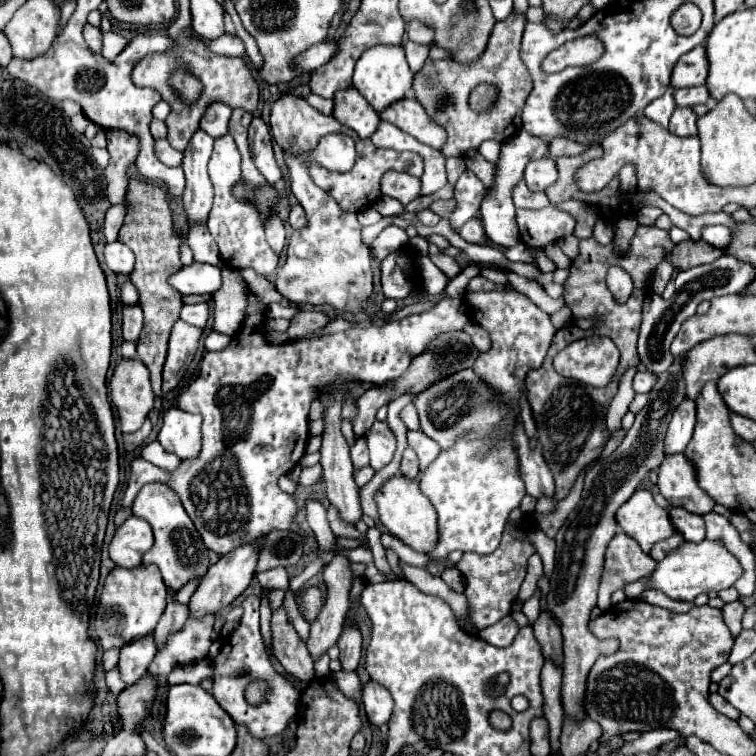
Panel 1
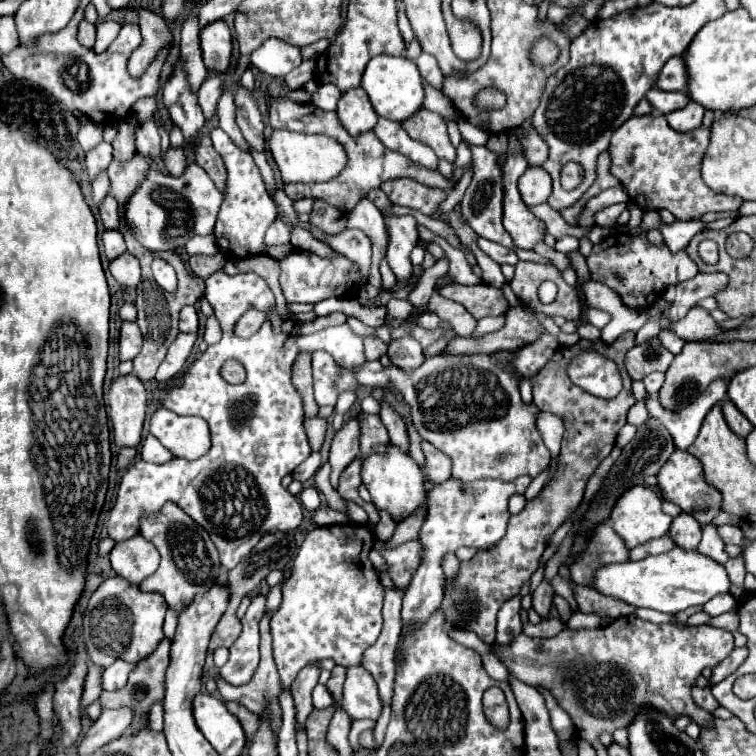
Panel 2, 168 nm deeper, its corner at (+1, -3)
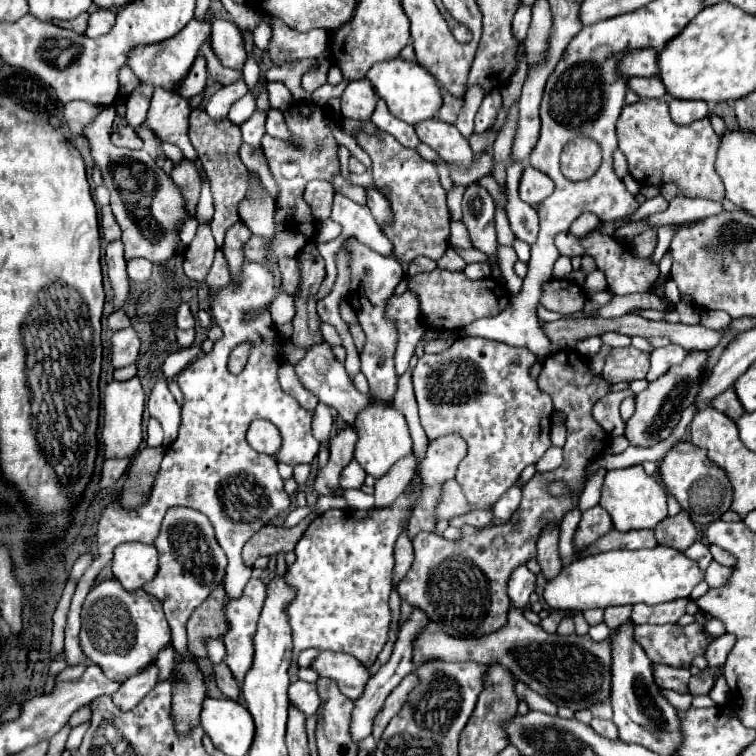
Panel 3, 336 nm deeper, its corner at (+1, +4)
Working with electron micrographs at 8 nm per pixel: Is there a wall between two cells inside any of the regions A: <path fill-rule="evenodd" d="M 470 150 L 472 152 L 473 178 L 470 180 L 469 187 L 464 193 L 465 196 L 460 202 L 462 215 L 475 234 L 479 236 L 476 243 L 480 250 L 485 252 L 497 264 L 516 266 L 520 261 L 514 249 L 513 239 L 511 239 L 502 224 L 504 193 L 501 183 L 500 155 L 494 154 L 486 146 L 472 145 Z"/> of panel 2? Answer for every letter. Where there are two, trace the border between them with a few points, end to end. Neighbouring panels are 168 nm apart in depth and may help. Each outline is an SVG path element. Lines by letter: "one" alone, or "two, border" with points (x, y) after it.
A: two, border (479, 237), (484, 237), (514, 250)

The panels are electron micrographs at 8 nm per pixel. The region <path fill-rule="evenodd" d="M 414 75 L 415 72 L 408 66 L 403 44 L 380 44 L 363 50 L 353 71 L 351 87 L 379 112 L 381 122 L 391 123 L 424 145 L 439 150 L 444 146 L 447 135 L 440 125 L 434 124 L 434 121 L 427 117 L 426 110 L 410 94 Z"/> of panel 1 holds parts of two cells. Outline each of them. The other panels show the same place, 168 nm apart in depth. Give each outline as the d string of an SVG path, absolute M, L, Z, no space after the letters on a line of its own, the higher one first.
M380 44L363 50L353 71L351 87L354 87L362 97L367 99L367 103L379 112L404 96L410 95L414 75L415 72L408 66L403 44Z
M411 94L379 111L379 117L381 122L395 125L397 129L433 149L439 150L447 139L444 129L427 117L426 110Z

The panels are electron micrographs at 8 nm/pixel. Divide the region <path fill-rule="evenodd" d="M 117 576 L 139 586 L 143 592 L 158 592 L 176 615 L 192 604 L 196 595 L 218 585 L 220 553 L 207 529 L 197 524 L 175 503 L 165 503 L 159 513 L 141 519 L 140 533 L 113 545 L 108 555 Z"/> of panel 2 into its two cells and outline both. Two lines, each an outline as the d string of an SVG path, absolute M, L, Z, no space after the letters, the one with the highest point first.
M165 503L159 513L141 519L140 534L158 550L160 564L149 579L143 580L139 589L147 593L158 592L168 609L176 615L181 615L196 599L196 595L208 592L212 586L218 585L217 578L222 565L216 544L211 540L207 529L197 524L175 503Z
M141 534L113 545L108 555L117 576L139 586L149 579L160 564L160 554L152 542Z

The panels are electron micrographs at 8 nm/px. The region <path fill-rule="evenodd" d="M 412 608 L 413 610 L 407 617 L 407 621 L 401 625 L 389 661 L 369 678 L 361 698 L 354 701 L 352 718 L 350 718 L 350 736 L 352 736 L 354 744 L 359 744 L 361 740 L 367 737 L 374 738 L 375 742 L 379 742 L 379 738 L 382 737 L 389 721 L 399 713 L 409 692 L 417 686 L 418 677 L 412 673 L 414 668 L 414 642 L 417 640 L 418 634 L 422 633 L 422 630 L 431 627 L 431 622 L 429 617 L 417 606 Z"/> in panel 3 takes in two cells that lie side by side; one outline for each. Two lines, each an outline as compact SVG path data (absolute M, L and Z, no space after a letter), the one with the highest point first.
M417 606L412 608L413 610L407 617L407 621L401 625L389 661L375 675L369 678L361 698L358 698L358 701L354 701L352 718L350 718L350 736L352 736L354 744L359 744L361 740L372 736L373 722L377 713L380 713L386 697L393 692L393 689L397 688L397 685L400 684L401 680L404 680L405 676L413 672L414 642L417 640L418 634L422 633L422 630L431 627L431 622L429 617Z
M409 673L397 685L397 688L393 689L392 693L389 693L389 696L384 701L383 707L380 709L380 713L377 713L373 722L371 739L374 738L375 742L379 742L379 738L382 737L385 727L387 727L389 721L402 709L409 692L413 687L417 686L417 683L418 677L416 677L416 674Z

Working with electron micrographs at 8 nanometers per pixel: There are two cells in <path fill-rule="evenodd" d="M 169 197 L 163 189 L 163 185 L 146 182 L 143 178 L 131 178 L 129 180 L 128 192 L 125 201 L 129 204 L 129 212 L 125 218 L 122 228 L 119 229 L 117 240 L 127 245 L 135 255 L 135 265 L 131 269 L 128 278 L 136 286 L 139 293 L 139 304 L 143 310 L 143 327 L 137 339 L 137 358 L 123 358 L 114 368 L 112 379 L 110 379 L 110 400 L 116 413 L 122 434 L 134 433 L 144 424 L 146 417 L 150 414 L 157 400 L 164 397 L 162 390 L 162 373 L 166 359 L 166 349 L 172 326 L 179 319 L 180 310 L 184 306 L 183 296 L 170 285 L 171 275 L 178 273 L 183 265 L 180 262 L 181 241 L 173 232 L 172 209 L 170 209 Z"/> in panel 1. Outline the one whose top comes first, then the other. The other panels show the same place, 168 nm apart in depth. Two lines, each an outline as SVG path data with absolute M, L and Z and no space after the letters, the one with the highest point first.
M139 177L131 178L125 198L129 212L117 236L118 242L127 245L135 255L135 265L128 278L138 290L139 304L143 310L143 327L137 339L137 359L150 370L150 383L156 400L164 397L162 373L168 340L172 326L179 319L180 310L185 305L183 296L169 282L171 275L175 275L183 267L180 262L182 243L173 232L169 199L163 185L146 182Z
M123 358L113 370L109 398L122 434L138 431L157 404L145 363Z

